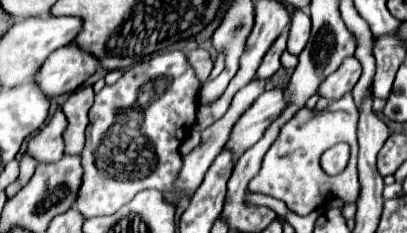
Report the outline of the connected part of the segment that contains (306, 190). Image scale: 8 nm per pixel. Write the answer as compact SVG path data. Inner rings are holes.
M345 94L343 98L331 102L319 112L301 108L281 128L279 140L275 140L275 144L267 150L259 174L249 182L249 192L259 192L279 198L287 204L289 210L301 216L317 210L319 204L325 204L331 198L341 198L345 200L345 204L355 204L361 192L359 174L357 174L357 134L355 134L357 108L349 110L347 102L353 102L351 94ZM337 142L347 142L351 146L351 160L341 174L329 176L323 172L319 164L319 156Z

